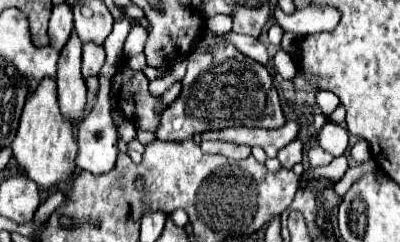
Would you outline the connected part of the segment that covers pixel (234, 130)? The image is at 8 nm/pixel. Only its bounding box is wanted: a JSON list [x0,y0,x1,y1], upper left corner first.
[203,121,297,157]

